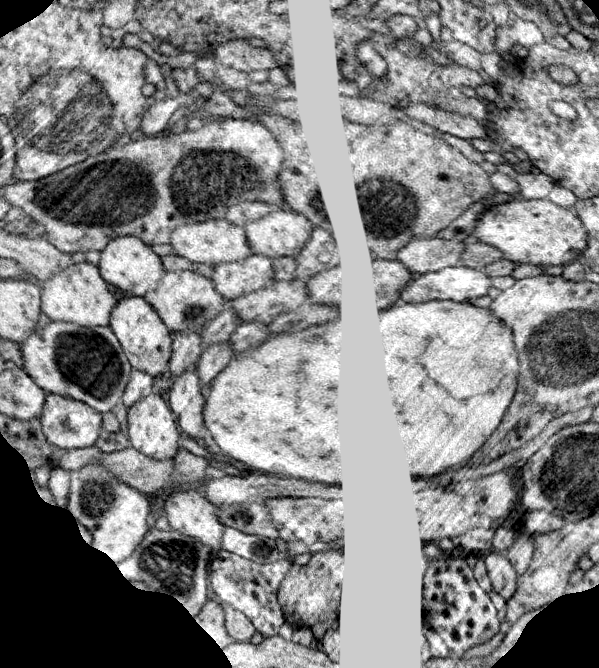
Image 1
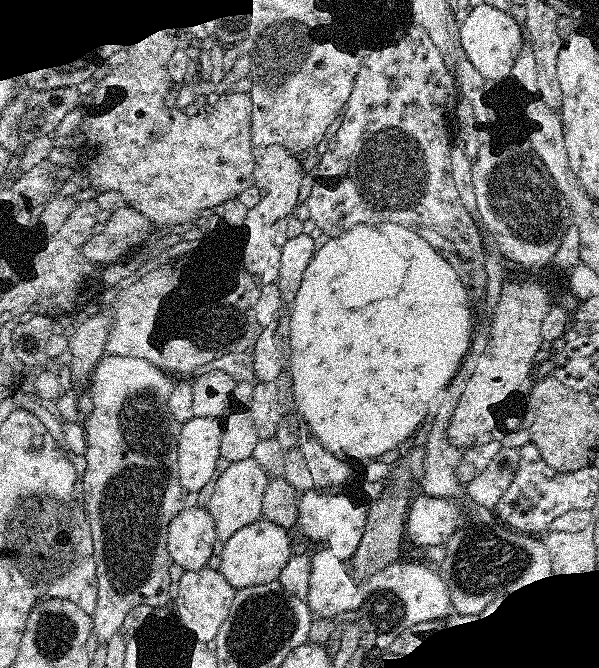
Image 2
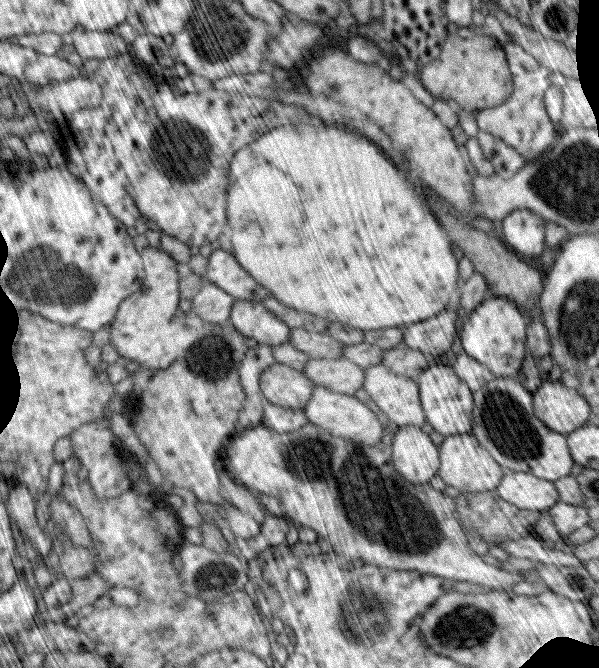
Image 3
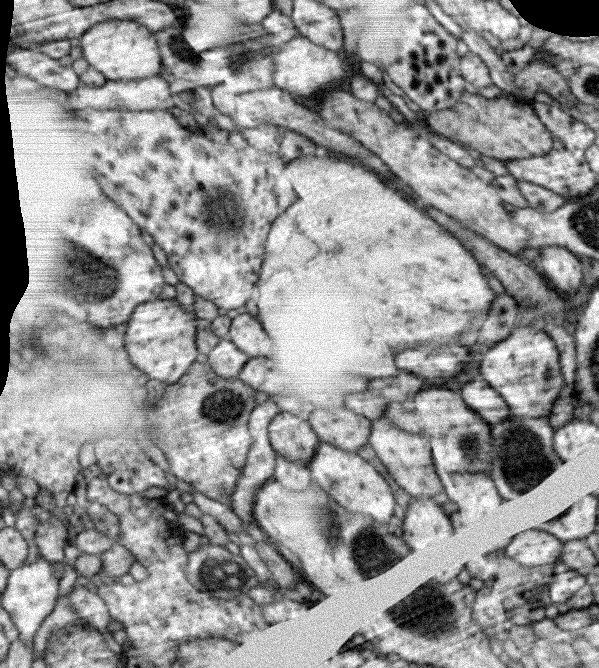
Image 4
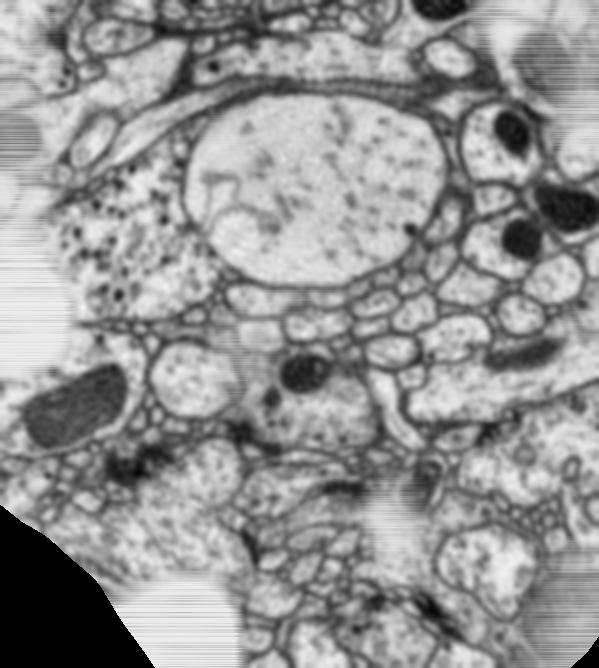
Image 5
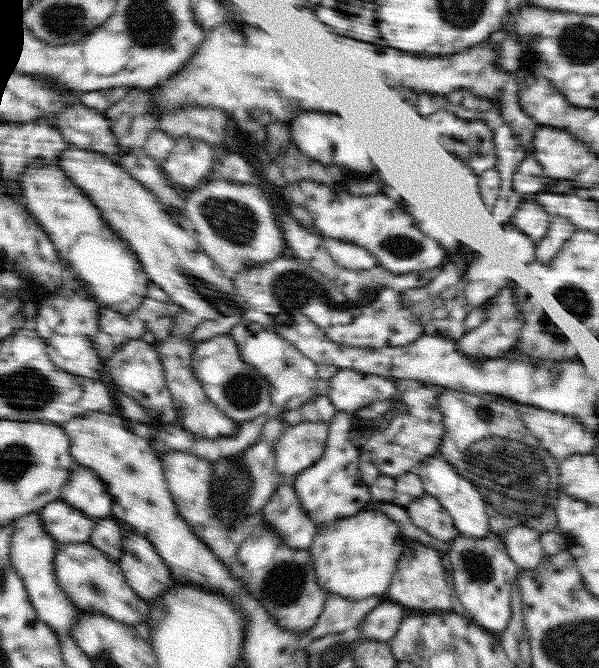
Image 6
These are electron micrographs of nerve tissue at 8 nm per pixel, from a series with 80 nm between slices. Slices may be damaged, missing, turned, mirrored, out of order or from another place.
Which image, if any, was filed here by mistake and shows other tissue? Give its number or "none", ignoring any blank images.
6

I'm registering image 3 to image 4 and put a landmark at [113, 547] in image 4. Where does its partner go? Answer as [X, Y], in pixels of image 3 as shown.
[91, 570]

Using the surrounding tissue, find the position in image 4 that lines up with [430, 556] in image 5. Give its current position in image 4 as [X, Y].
[177, 628]

